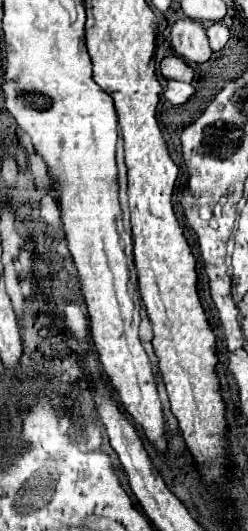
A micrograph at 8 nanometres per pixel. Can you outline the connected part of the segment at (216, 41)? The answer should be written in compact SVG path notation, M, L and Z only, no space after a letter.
M216 22L208 28L208 38L210 38L210 46L212 46L214 52L224 48L224 44L228 42L228 36L230 36L230 32L222 22Z

